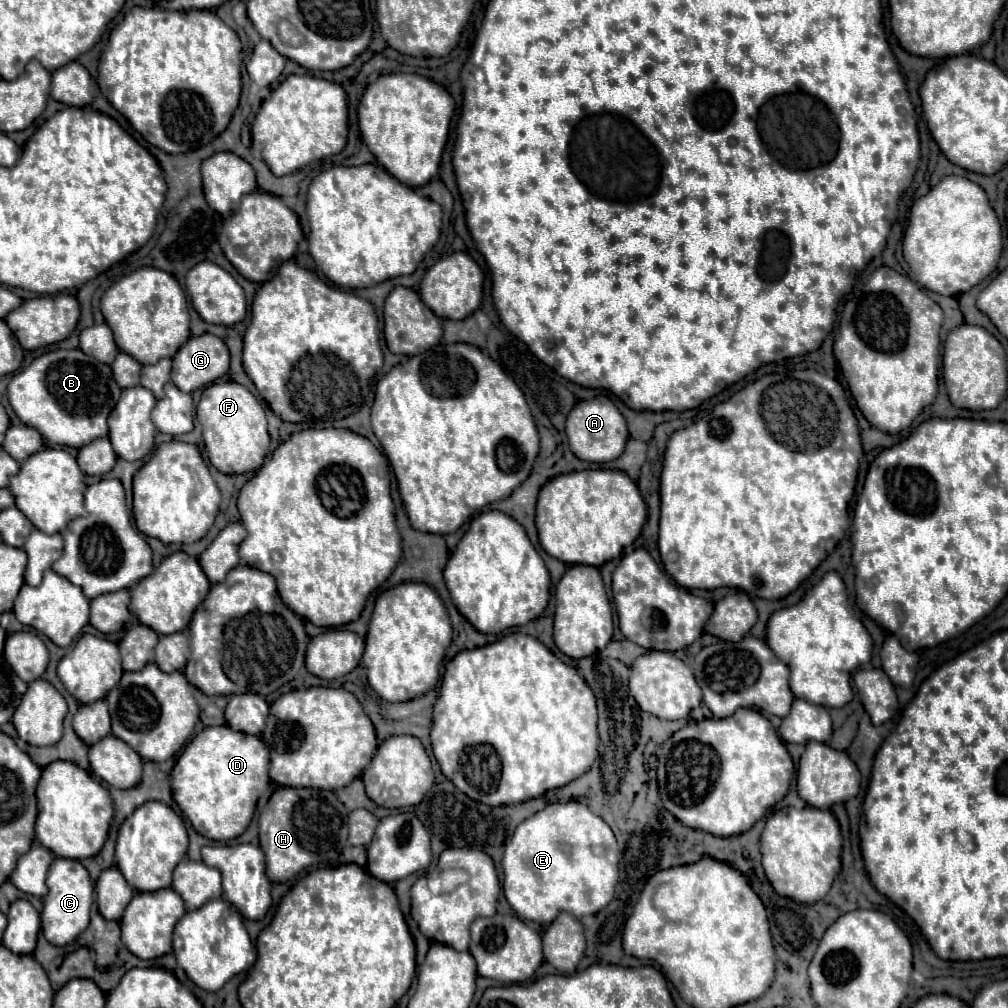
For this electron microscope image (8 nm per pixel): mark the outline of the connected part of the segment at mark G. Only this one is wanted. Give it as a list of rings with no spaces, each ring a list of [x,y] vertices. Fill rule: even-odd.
[[[214,334],[192,336],[172,358],[172,382],[182,392],[194,392],[228,372],[230,354]]]

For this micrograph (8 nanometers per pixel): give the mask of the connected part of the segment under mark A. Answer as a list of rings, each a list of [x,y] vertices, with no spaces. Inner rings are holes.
[[[596,396],[590,400],[580,400],[566,418],[566,436],[570,450],[586,462],[610,462],[624,452],[628,440],[626,420],[608,396]]]

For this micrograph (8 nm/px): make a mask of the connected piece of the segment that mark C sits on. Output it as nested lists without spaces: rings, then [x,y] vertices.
[[[56,858],[48,872],[48,894],[44,898],[44,910],[42,910],[42,932],[46,940],[54,946],[64,946],[72,942],[80,932],[88,928],[92,902],[94,902],[94,886],[88,870],[80,864],[80,860]]]

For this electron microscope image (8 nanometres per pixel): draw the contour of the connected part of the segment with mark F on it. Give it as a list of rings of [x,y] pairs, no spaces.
[[[232,380],[210,384],[202,392],[196,414],[202,424],[210,464],[214,468],[218,468],[224,474],[244,474],[262,466],[270,446],[268,422],[262,404],[246,386]]]

